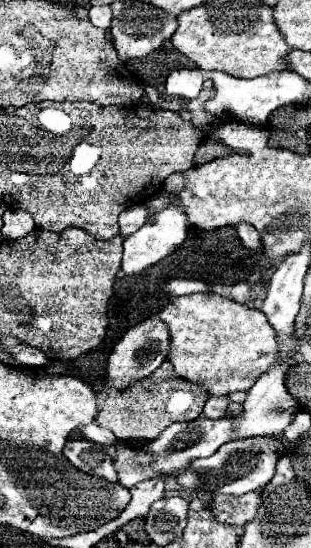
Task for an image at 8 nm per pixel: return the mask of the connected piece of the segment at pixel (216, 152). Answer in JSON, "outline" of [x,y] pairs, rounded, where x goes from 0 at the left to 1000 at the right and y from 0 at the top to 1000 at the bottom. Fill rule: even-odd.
{"outline":[[[650,257],[637,276],[630,276],[630,286],[624,286],[624,301],[656,301],[682,290],[701,290],[701,286],[720,286],[727,283],[727,268],[714,261],[695,261],[695,257]]]}

